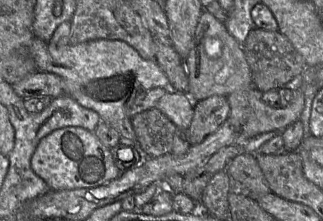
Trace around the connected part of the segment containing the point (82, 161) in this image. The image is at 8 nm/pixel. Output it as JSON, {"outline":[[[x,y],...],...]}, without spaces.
{"outline":[[[82,127],[56,129],[39,142],[31,158],[31,168],[52,190],[94,188],[118,178],[121,171],[115,164],[111,149]]]}

